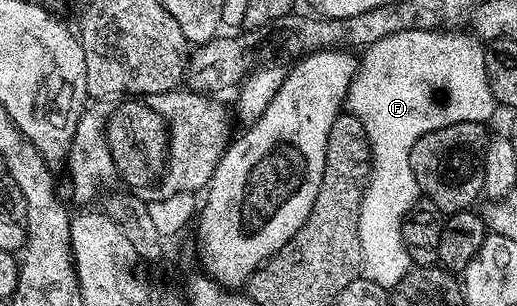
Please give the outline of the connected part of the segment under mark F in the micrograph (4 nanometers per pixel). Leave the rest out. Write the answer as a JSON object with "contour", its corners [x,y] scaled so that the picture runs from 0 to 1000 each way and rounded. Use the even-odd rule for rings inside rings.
{"contour":[[[774,98],[766,111],[750,111],[750,124],[735,124],[735,137],[720,137],[716,154],[698,173],[692,239],[685,245],[685,261],[677,275],[677,288],[669,297],[667,363],[681,369],[689,386],[696,386],[696,399],[704,412],[704,425],[712,438],[712,464],[716,467],[716,503],[720,513],[720,546],[716,556],[716,588],[708,601],[708,631],[704,634],[704,660],[696,686],[696,739],[692,761],[696,765],[696,817],[700,820],[700,882],[698,899],[710,915],[727,922],[743,944],[760,948],[797,882],[793,859],[793,833],[781,804],[781,765],[778,761],[778,729],[785,719],[789,686],[812,647],[809,624],[809,598],[797,569],[797,542],[793,539],[793,507],[797,503],[797,477],[824,431],[834,431],[839,418],[857,418],[868,405],[882,399],[921,399],[923,405],[940,405],[956,379],[956,353],[959,356],[959,330],[948,271],[944,268],[944,229],[940,225],[940,157],[915,114],[894,118],[886,98]]]}

